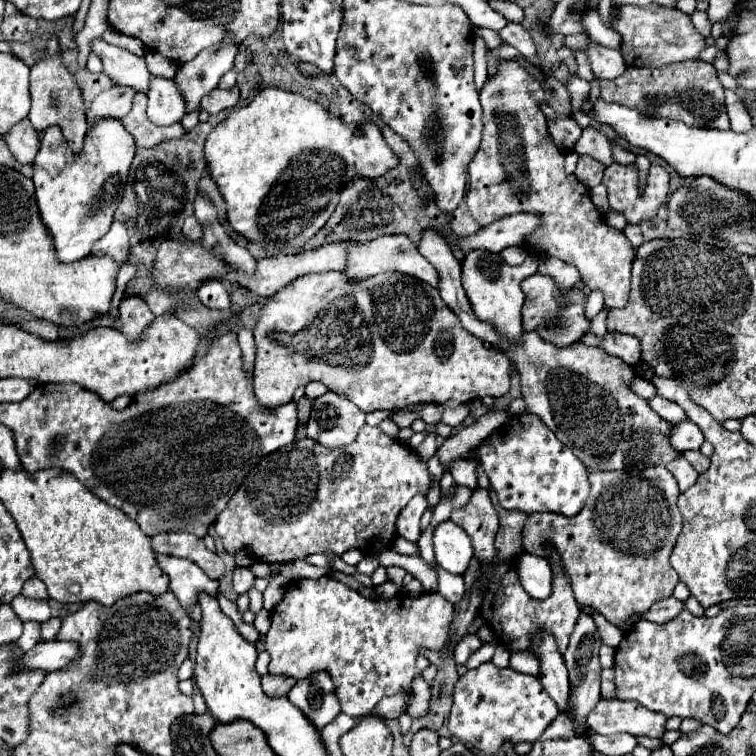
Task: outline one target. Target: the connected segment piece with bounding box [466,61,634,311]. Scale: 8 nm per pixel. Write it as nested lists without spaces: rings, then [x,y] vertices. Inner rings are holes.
[[[500,61],[500,73],[490,77],[480,93],[482,103],[482,143],[472,157],[472,165],[468,167],[470,185],[466,193],[466,205],[472,217],[480,223],[480,227],[514,213],[536,213],[542,217],[540,229],[536,233],[528,233],[526,245],[536,247],[540,255],[556,257],[564,263],[570,263],[578,269],[582,281],[590,291],[604,293],[604,309],[620,309],[628,303],[630,293],[630,269],[634,261],[634,249],[622,231],[608,227],[602,221],[598,209],[590,199],[590,193],[576,177],[564,173],[564,155],[552,143],[546,131],[546,117],[540,111],[540,103],[544,101],[542,85],[528,75],[516,61]]]

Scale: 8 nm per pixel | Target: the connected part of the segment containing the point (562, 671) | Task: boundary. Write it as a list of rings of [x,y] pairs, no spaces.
[[[542,637],[542,641],[536,641],[536,645],[536,653],[540,653],[540,657],[536,657],[540,663],[540,683],[558,703],[558,707],[568,711],[568,671],[560,651],[556,649],[556,641],[552,641],[552,637]]]

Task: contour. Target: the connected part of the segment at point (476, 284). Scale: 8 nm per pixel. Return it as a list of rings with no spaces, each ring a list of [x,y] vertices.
[[[472,251],[470,255],[464,257],[462,265],[462,285],[464,291],[476,311],[476,315],[482,321],[494,323],[498,333],[506,335],[510,341],[520,341],[522,335],[522,303],[524,303],[524,293],[520,289],[520,283],[524,277],[532,275],[538,271],[539,260],[529,255],[525,263],[520,267],[510,267],[504,263],[500,253],[490,253],[490,251]]]

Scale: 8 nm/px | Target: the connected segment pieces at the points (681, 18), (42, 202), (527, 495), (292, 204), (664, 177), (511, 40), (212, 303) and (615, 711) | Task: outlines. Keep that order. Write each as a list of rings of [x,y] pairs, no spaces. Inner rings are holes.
[[[624,5],[614,7],[612,13],[618,13],[618,17],[612,19],[612,25],[622,35],[622,55],[630,67],[660,67],[676,61],[694,60],[707,47],[704,37],[692,25],[690,15],[678,9],[662,5]]]
[[[118,119],[98,121],[86,135],[82,155],[72,155],[60,129],[50,127],[34,161],[36,205],[48,235],[54,239],[56,259],[74,263],[90,255],[94,243],[106,235],[114,211],[124,195],[136,143]]]
[[[536,415],[514,417],[510,423],[492,433],[480,447],[478,457],[488,475],[498,501],[504,509],[532,513],[562,513],[572,517],[582,511],[590,491],[584,463],[556,439],[556,435]]]
[[[262,89],[250,105],[230,113],[216,129],[208,135],[206,141],[206,161],[212,173],[212,179],[218,183],[226,205],[228,205],[228,223],[248,241],[264,241],[264,229],[270,225],[286,223],[294,217],[308,217],[310,205],[304,205],[304,193],[326,193],[338,191],[344,181],[356,177],[378,179],[380,175],[394,169],[400,161],[390,149],[378,125],[366,121],[362,125],[344,123],[340,117],[332,115],[328,109],[316,101],[300,95],[288,93],[282,89]]]
[[[610,165],[606,167],[604,171],[604,181],[602,181],[606,187],[608,187],[608,201],[610,201],[610,207],[620,211],[628,223],[632,225],[638,225],[642,221],[648,221],[656,215],[656,211],[660,209],[660,205],[666,203],[666,195],[668,195],[668,183],[670,183],[670,177],[668,173],[662,169],[662,167],[650,167],[650,175],[648,175],[648,185],[646,185],[646,191],[644,195],[640,197],[638,195],[638,169],[636,165]]]
[[[508,23],[508,25],[500,31],[500,37],[504,39],[504,43],[516,47],[516,49],[520,51],[520,55],[522,55],[524,59],[528,59],[534,67],[542,69],[542,63],[540,63],[540,59],[538,59],[538,55],[536,55],[536,45],[534,45],[530,33],[528,33],[522,25],[518,25],[518,23]]]
[[[208,279],[198,291],[198,299],[202,305],[210,309],[228,309],[230,307],[230,295],[226,293],[226,287],[218,279]]]
[[[600,701],[588,715],[588,727],[598,735],[614,735],[620,731],[636,737],[660,737],[666,731],[666,719],[660,713],[644,709],[636,701]]]

